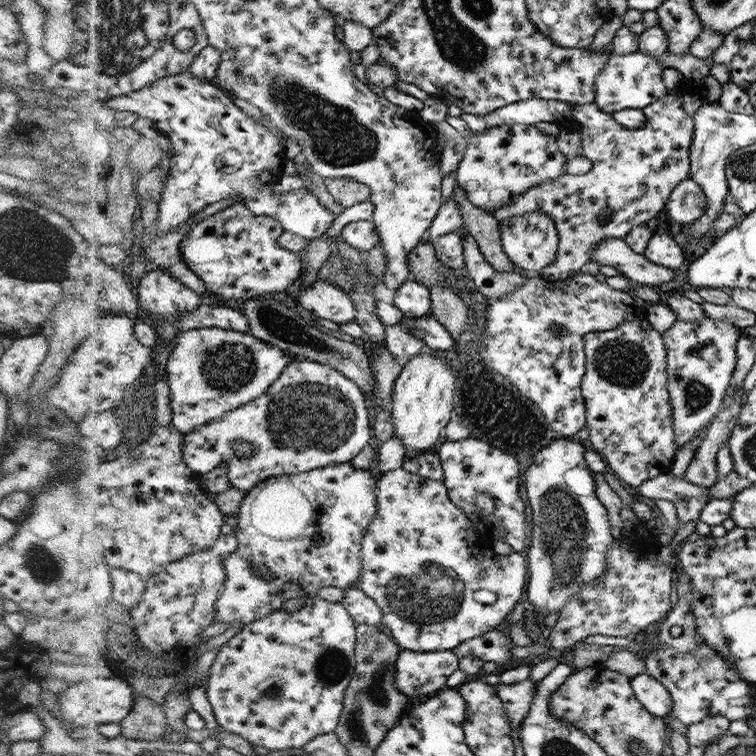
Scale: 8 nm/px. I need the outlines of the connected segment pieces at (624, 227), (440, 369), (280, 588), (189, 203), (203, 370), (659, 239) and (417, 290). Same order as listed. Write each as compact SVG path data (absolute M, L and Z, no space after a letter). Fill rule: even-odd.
M666 94L642 108L647 117L646 124L634 130L616 122L611 113L600 110L597 104L568 103L573 108L581 138L579 155L589 158L593 162L592 168L580 176L567 174L544 180L493 212L499 222L536 211L552 216L559 231L558 254L556 261L538 272L540 277L552 281L578 273L591 260L600 242L626 239L632 228L653 219L666 208L676 186L691 174L694 118L683 109L682 99Z
M418 353L403 363L394 381L390 402L391 420L398 437L407 448L406 458L434 449L442 440L442 434L455 410L454 374L445 359L434 354Z
M350 461L343 465L314 469L307 473L272 477L267 481L261 482L255 489L249 491L241 506L241 511L237 514L239 523L236 535L239 538L239 549L235 553L228 555L226 561L223 562L225 566L227 566L227 584L222 596L218 600L219 612L217 621L225 622L227 627L240 626L240 624L243 624L243 627L245 627L248 624L252 624L253 622L274 614L274 612L283 610L284 604L286 604L288 600L292 600L292 598L302 598L302 596L311 598L312 596L318 596L323 588L328 588L329 586L336 586L341 589L347 588L347 586L356 586L356 584L358 584L360 570L363 570L362 548L364 533L367 532L368 525L374 520L378 510L378 481L372 476L370 471L354 467L350 464ZM252 564L266 565L274 572L275 579L266 581L266 579L257 576Z
M186 71L162 81L155 82L135 93L121 96L117 101L120 110L134 112L140 118L150 118L154 127L162 134L169 137L172 148L170 151L170 179L164 192L164 202L160 210L158 226L154 229L156 238L164 238L157 235L162 232L170 232L180 227L196 216L198 212L204 211L211 204L222 202L232 196L240 197L240 203L248 206L253 214L259 216L274 215L284 224L286 231L292 231L310 240L325 238L326 232L334 224L337 216L330 212L316 196L308 189L291 191L288 194L278 194L267 187L276 186L284 176L286 168L286 145L282 140L268 130L266 125L260 125L248 112L244 112L234 98L228 96L228 92L216 81L209 81L196 76L192 71Z
M222 327L184 331L167 362L173 408L173 426L186 435L201 426L226 416L227 412L246 406L266 394L283 376L292 362L283 348L258 338L252 332L225 330Z
M670 230L653 233L646 246L644 257L660 266L676 270L684 262L682 248L674 242Z
M410 279L395 290L393 305L399 308L405 318L425 317L431 313L430 293L429 288Z

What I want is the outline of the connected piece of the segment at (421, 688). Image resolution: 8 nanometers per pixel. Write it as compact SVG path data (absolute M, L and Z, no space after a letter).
M402 650L398 659L397 686L400 692L412 700L418 696L434 695L445 689L448 677L459 670L459 664L459 656L454 650Z

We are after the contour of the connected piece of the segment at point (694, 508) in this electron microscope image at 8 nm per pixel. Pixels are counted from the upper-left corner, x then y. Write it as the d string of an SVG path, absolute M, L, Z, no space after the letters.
M668 473L655 476L636 489L644 498L662 498L673 502L679 524L696 521L696 531L704 537L708 533L708 526L699 519L699 514L704 505L712 499L707 493L709 488L710 486L698 486Z

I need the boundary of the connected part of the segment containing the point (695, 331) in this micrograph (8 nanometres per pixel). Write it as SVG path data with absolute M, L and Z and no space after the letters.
M706 319L693 324L677 320L664 332L667 349L667 389L673 409L673 429L678 448L705 428L712 416L720 411L720 404L730 386L736 366L736 342L742 330L724 320Z

